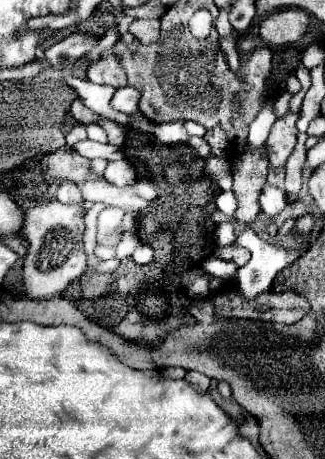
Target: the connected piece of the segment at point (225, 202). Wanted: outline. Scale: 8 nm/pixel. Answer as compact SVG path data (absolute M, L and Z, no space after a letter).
M223 191L223 193L219 193L217 198L215 199L216 206L225 213L225 215L229 215L231 217L231 213L235 211L235 195L231 193L231 191Z

